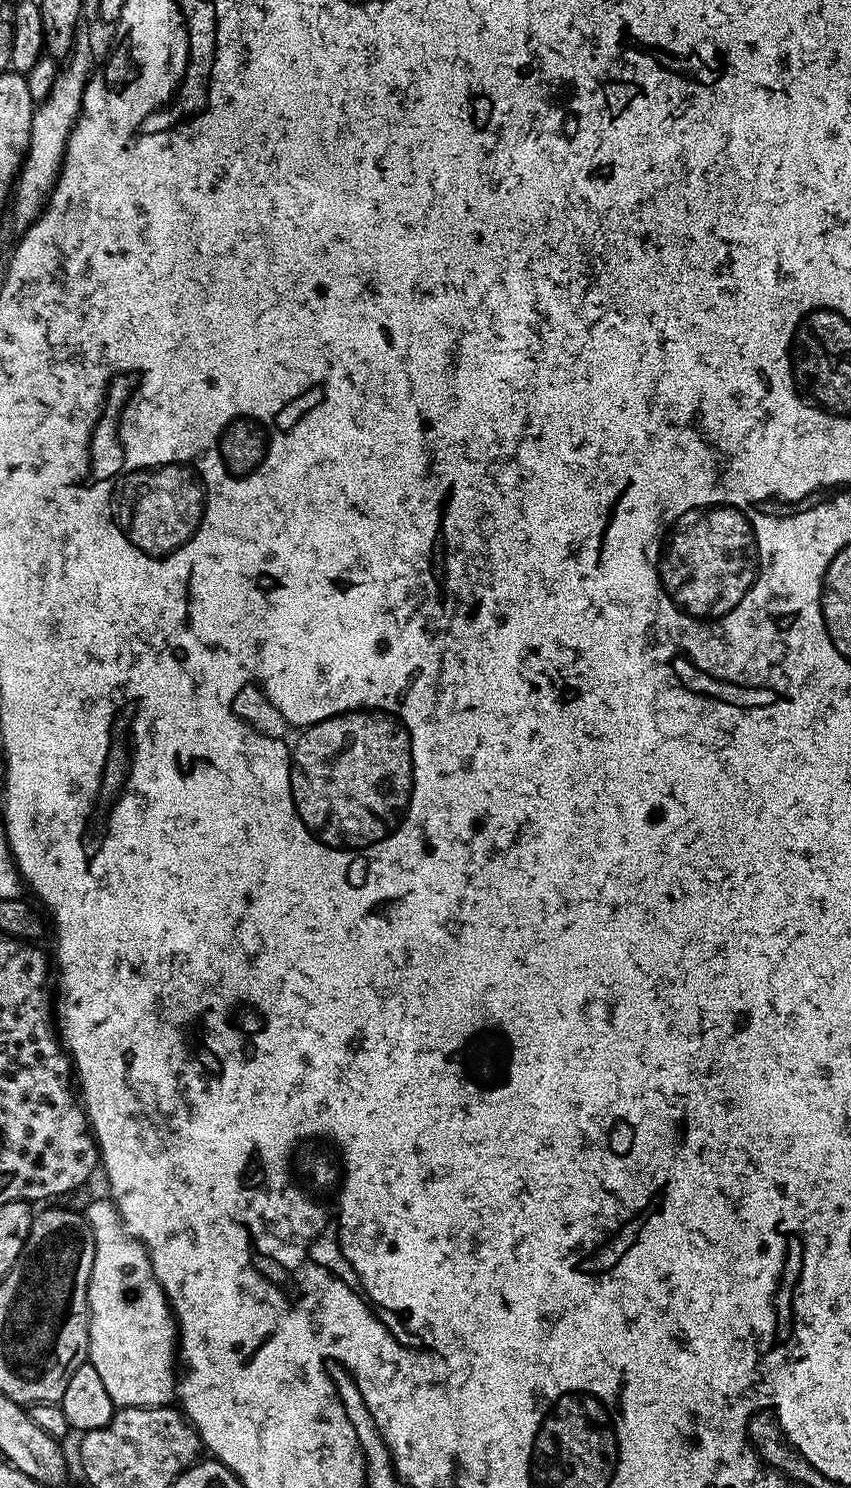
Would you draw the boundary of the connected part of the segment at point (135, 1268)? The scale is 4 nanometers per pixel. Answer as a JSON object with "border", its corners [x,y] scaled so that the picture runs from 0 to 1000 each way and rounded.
{"border":[[[130,806],[113,806],[101,814],[113,839],[103,862],[103,914],[115,921],[133,944],[142,946],[192,946],[203,943],[209,935],[209,893],[207,886],[183,860],[174,841],[141,821]]]}

